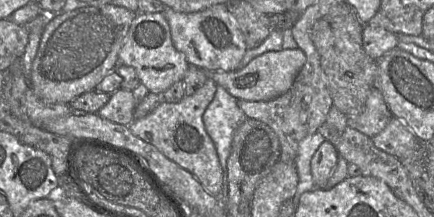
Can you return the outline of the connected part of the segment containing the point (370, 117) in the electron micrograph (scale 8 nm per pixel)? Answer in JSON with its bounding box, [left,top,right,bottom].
[347,87,392,138]

